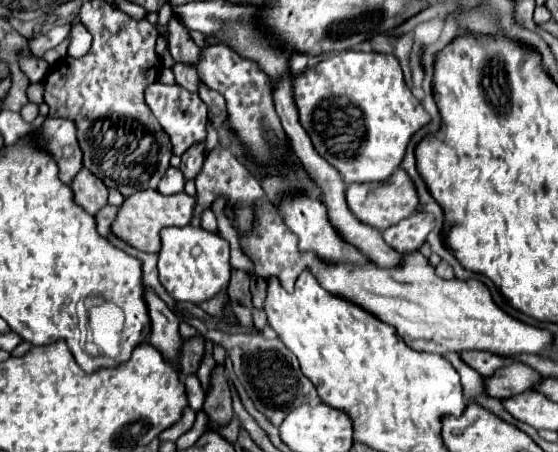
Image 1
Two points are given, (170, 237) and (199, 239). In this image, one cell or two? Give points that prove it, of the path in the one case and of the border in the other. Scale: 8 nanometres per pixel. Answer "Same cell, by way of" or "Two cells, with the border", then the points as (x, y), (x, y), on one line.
Same cell, by way of (184, 237)

